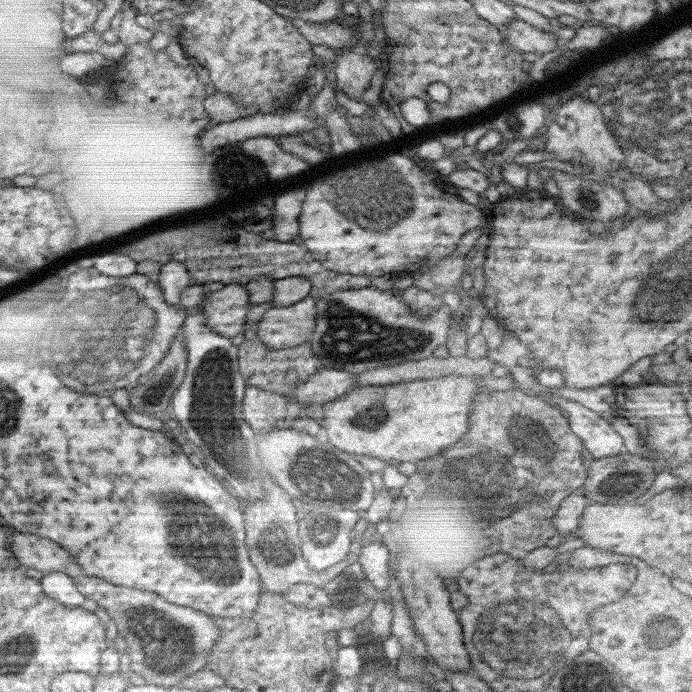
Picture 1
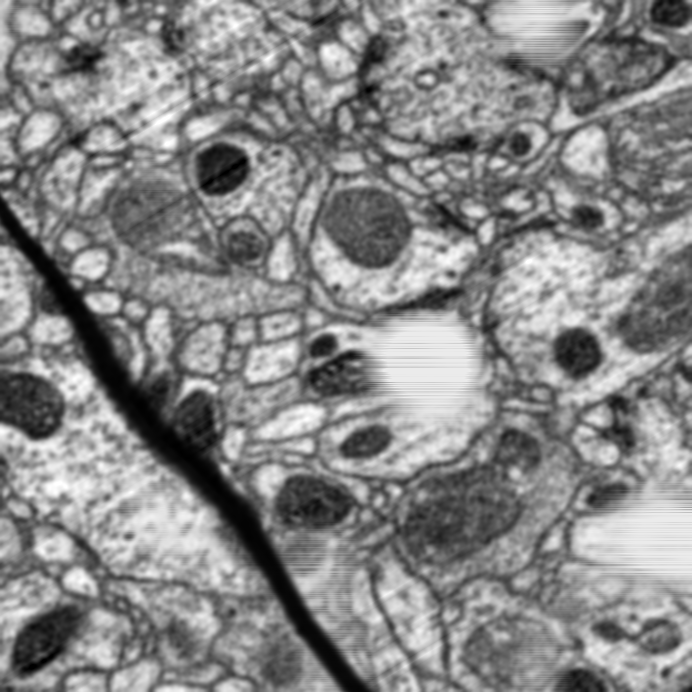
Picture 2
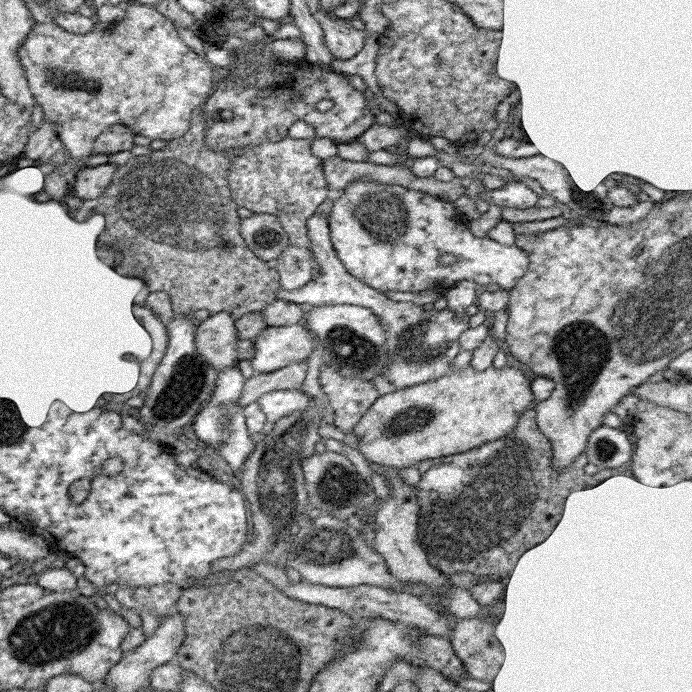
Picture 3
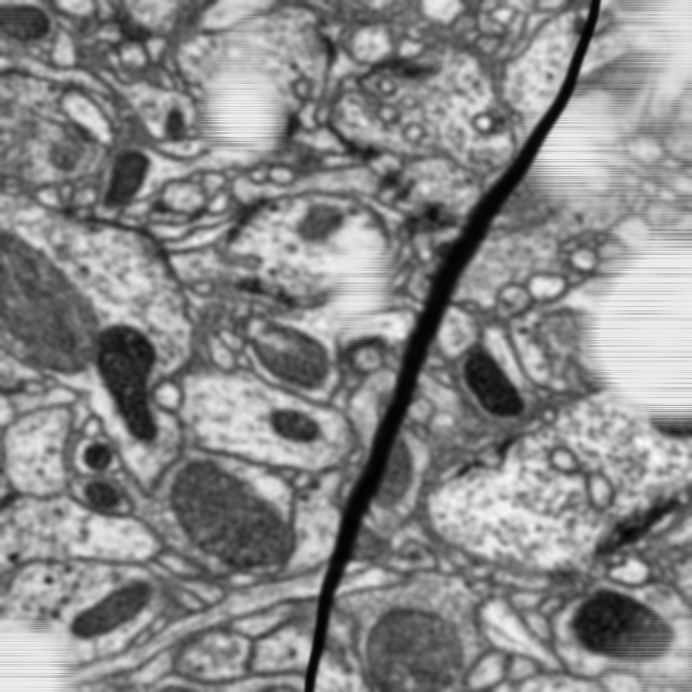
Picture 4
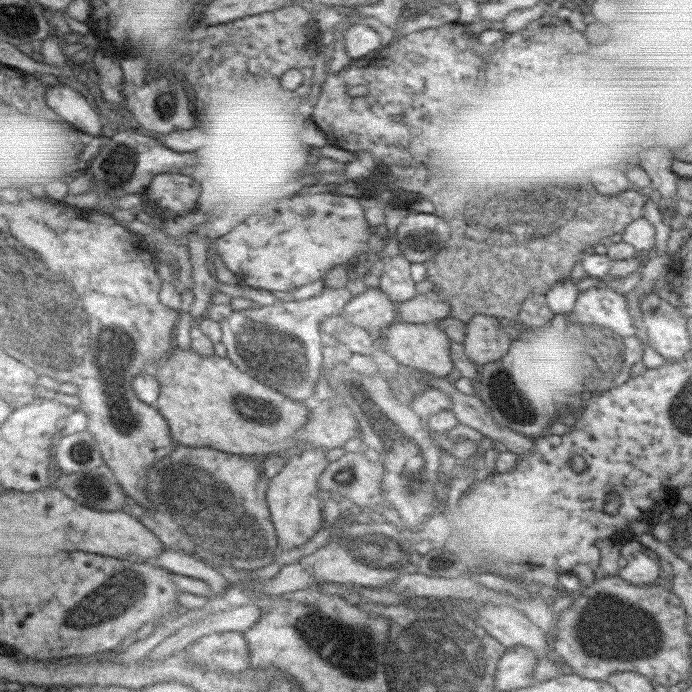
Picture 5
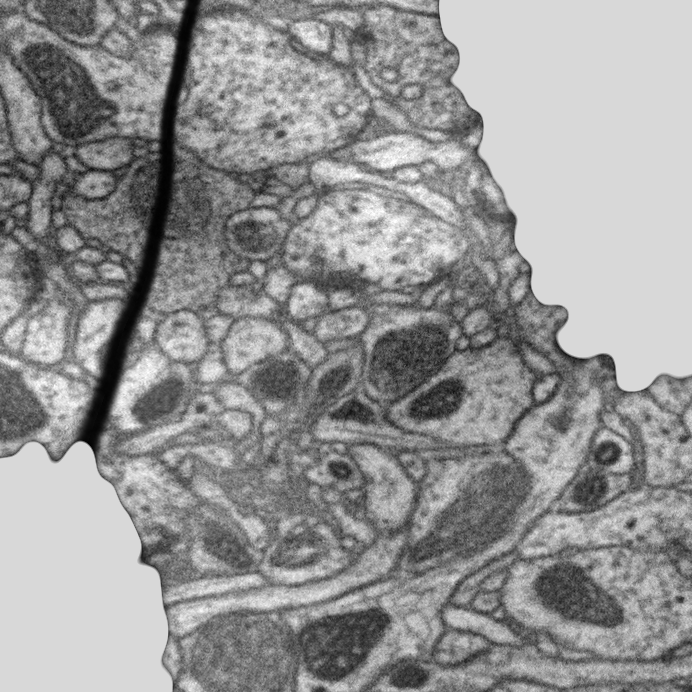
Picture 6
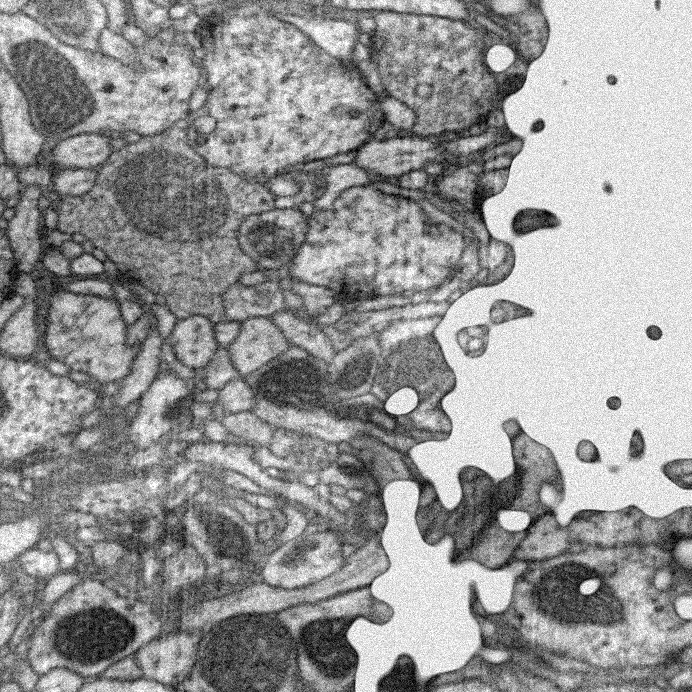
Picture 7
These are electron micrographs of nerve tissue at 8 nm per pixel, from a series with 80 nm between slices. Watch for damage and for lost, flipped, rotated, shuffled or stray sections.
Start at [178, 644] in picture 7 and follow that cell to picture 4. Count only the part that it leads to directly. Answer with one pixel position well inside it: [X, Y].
[488, 672]

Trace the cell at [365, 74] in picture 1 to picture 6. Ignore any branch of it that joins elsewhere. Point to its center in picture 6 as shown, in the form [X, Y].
[317, 36]

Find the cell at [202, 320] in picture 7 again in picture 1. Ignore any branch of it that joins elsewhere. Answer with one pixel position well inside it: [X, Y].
[227, 311]

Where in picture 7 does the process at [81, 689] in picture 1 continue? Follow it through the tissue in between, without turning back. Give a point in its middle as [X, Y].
[61, 684]

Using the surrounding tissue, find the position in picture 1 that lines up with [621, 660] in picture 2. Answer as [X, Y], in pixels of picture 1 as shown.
[626, 651]

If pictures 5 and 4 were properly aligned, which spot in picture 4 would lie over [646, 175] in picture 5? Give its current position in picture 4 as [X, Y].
[638, 172]

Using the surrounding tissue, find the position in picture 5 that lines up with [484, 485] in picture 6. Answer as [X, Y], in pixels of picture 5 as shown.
[200, 487]

